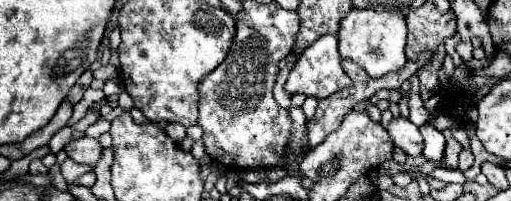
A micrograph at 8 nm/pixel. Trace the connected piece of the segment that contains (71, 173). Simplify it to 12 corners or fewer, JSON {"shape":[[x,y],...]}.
{"shape":[[68,158],[60,166],[67,183],[76,183],[78,177],[93,170]]}

